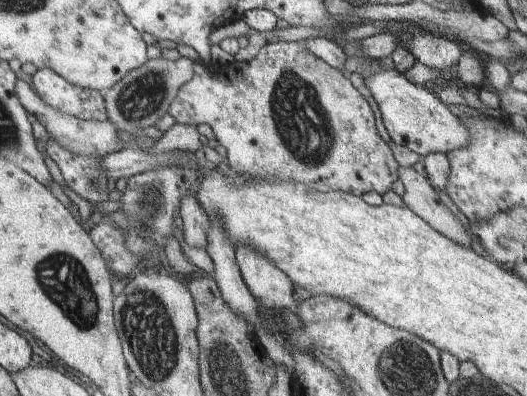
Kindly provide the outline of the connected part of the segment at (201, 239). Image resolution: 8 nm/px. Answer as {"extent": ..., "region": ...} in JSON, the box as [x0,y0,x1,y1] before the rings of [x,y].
{"extent":[181,193,210,249],"region":[[[189,193],[181,199],[181,219],[183,221],[184,240],[191,246],[207,249],[207,231],[209,231],[210,218],[197,203],[195,195]]]}

